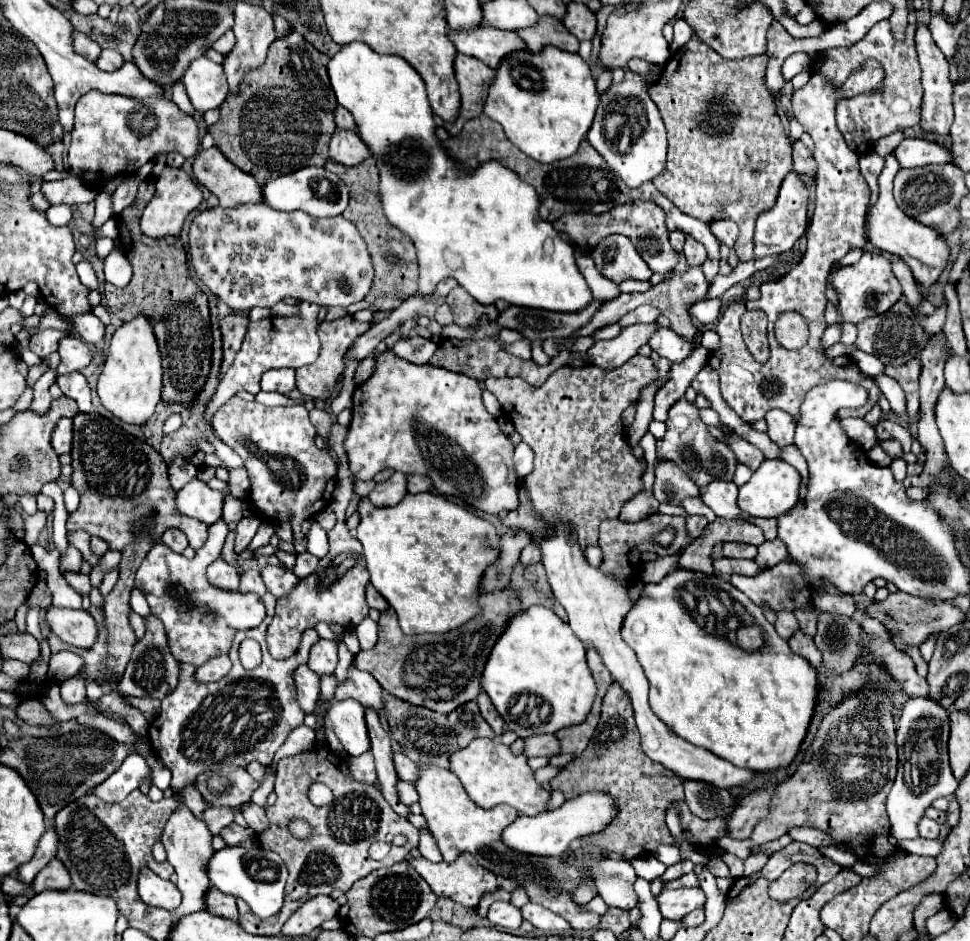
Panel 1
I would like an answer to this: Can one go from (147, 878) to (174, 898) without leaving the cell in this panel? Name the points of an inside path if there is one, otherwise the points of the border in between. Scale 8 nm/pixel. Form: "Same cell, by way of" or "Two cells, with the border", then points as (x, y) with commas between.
Same cell, by way of (159, 892)

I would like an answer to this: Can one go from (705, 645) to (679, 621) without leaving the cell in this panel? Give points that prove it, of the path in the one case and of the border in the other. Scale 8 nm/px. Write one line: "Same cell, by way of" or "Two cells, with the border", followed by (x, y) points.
Same cell, by way of (687, 635)

